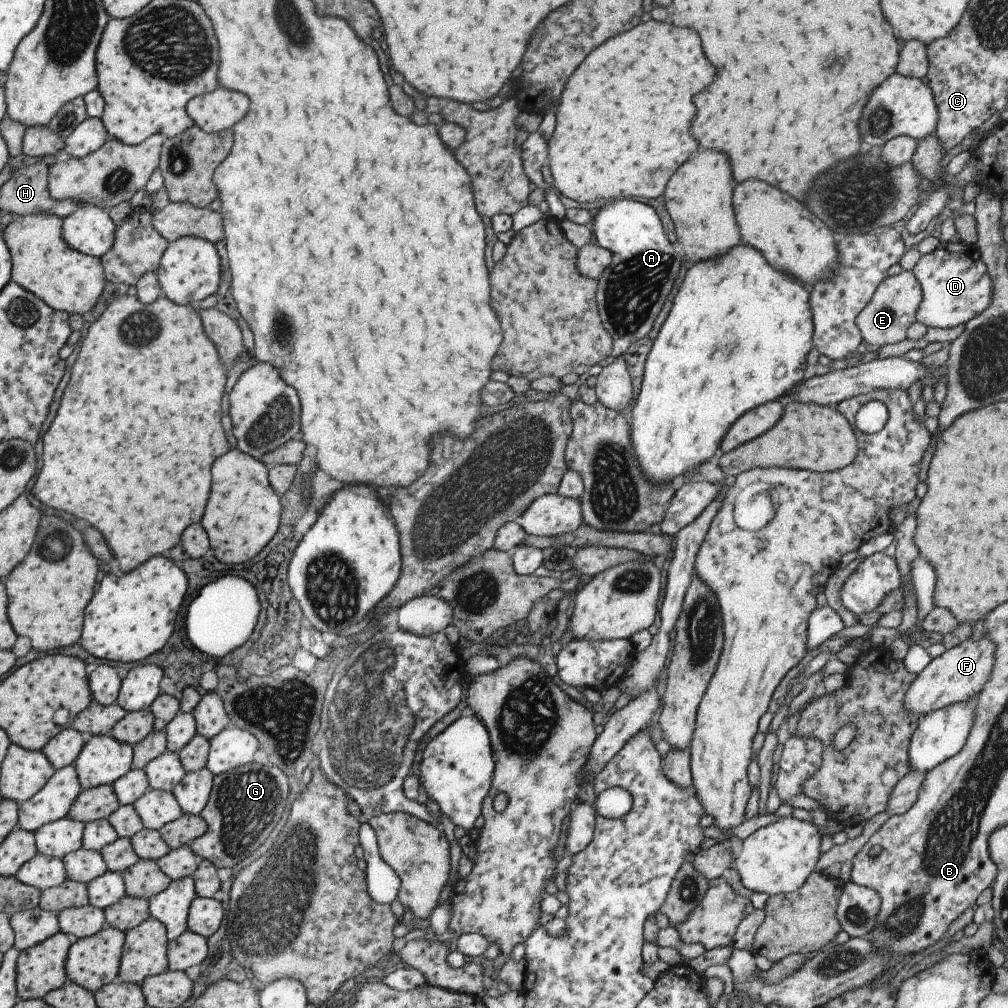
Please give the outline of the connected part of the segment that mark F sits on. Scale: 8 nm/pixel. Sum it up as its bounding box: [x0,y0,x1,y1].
[903,636,995,717]

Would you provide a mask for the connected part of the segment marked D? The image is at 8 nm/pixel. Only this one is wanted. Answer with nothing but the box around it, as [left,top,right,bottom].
[912,240,991,329]

